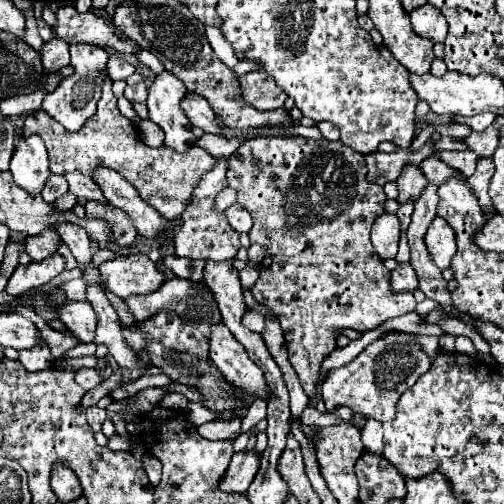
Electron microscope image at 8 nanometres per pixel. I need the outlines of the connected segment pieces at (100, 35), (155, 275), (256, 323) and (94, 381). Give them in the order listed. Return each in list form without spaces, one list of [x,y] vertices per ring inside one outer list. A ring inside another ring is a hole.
[[[63,6],[57,10],[55,34],[69,44],[83,42],[101,48],[113,48],[123,54],[137,54],[139,46],[133,40],[119,38],[113,28],[95,12],[77,12],[73,6]]]
[[[143,254],[119,256],[113,260],[107,260],[99,266],[99,272],[101,272],[103,284],[119,298],[149,294],[157,290],[157,286],[161,286],[163,282],[163,274]]]
[[[247,310],[245,316],[243,316],[243,326],[247,326],[251,332],[263,332],[265,318],[263,318],[263,314],[259,314],[259,312]]]
[[[84,367],[75,372],[75,381],[86,391],[95,388],[102,380],[102,377],[92,368]]]

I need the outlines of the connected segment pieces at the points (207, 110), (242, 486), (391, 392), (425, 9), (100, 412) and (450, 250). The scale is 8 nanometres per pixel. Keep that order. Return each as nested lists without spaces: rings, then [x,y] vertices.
[[[187,94],[185,100],[181,102],[181,108],[185,110],[185,114],[193,126],[203,128],[203,132],[209,132],[209,134],[225,136],[209,102],[205,102],[205,98],[201,98],[199,94]]]
[[[239,452],[231,458],[229,470],[225,470],[225,476],[221,476],[221,490],[233,492],[233,494],[245,494],[249,484],[253,482],[257,474],[259,458],[255,452]]]
[[[387,334],[373,344],[369,344],[353,362],[343,368],[335,368],[327,374],[321,384],[321,396],[329,412],[339,406],[347,406],[353,412],[363,414],[365,418],[375,418],[379,422],[395,418],[395,404],[401,394],[409,388],[407,378],[411,372],[425,374],[429,370],[429,356],[421,352],[421,346],[415,342],[413,334]]]
[[[425,4],[411,12],[411,26],[417,36],[429,38],[431,42],[443,42],[447,36],[447,22],[443,14],[431,4]]]
[[[98,406],[89,407],[86,415],[87,422],[91,426],[93,432],[99,432],[102,429],[102,424],[106,420],[106,410],[99,408]]]
[[[435,218],[425,234],[425,244],[427,244],[427,250],[433,258],[433,262],[437,264],[439,270],[445,270],[449,268],[451,264],[451,258],[455,256],[457,252],[457,246],[455,246],[455,234],[453,234],[453,228],[443,220],[443,218]]]

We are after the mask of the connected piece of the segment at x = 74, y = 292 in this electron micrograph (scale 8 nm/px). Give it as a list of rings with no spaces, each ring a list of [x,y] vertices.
[[[81,278],[65,282],[61,288],[65,290],[65,294],[67,294],[69,300],[87,300],[87,298],[85,298],[85,290],[87,290],[87,286],[85,286],[85,282],[83,282]]]

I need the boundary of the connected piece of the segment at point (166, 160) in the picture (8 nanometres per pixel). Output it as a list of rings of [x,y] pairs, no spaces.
[[[105,78],[105,86],[101,86],[103,94],[97,104],[97,112],[85,128],[79,132],[69,132],[65,130],[59,122],[55,122],[51,116],[47,116],[43,110],[37,110],[27,116],[25,120],[25,136],[39,134],[47,146],[49,152],[49,162],[51,162],[51,172],[53,174],[67,174],[67,172],[81,172],[81,174],[93,174],[97,166],[111,168],[119,172],[129,184],[137,188],[141,198],[155,206],[155,210],[163,218],[175,218],[179,216],[185,206],[191,202],[191,194],[199,178],[213,168],[215,158],[203,150],[203,148],[191,148],[183,154],[175,150],[167,150],[165,146],[159,148],[149,148],[143,144],[139,138],[137,130],[133,124],[121,116],[117,110],[117,98],[111,92],[111,80]]]

